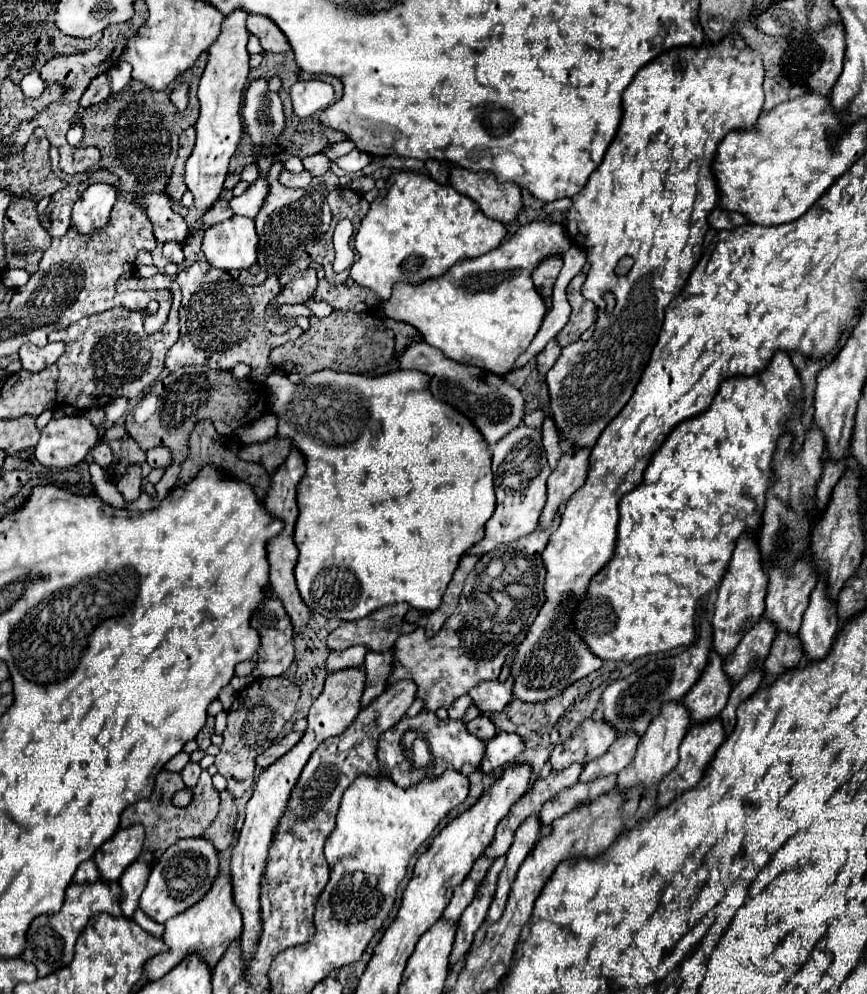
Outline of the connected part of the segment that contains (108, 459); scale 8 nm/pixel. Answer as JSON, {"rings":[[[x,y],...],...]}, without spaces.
{"rings":[[[98,443],[94,449],[92,449],[92,459],[102,467],[102,469],[108,469],[110,463],[112,463],[112,451],[106,443]]]}

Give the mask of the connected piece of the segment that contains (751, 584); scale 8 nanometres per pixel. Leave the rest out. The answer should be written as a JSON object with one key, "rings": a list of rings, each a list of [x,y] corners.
{"rings":[[[750,535],[740,537],[736,543],[736,549],[732,553],[730,567],[718,587],[718,599],[714,603],[714,619],[712,619],[714,645],[712,647],[722,659],[726,659],[736,649],[736,645],[740,643],[740,637],[750,627],[752,619],[758,621],[762,617],[766,589],[768,589],[768,575],[764,573],[762,563],[760,563],[758,543]]]}

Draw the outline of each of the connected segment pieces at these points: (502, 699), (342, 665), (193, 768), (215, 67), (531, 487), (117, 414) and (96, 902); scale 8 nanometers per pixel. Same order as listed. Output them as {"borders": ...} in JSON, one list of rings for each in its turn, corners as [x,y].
{"borders":[[[[512,679],[504,683],[498,683],[498,681],[480,683],[474,689],[470,689],[468,695],[474,699],[474,705],[480,709],[480,713],[500,711],[512,699]]],[[[364,645],[348,647],[348,649],[344,649],[344,651],[334,651],[334,653],[330,653],[330,657],[328,657],[328,661],[326,661],[326,671],[328,671],[328,673],[334,673],[334,671],[350,669],[350,667],[362,667],[366,651],[368,651],[368,649],[366,649]]],[[[190,761],[190,763],[182,769],[182,779],[184,779],[184,783],[186,783],[188,787],[192,787],[192,785],[196,785],[198,777],[200,777],[200,765],[194,763],[194,761]]],[[[236,9],[232,11],[224,23],[222,23],[222,31],[216,39],[216,43],[210,47],[208,51],[208,65],[204,69],[204,75],[200,79],[200,87],[198,87],[198,99],[200,99],[200,117],[196,121],[196,147],[190,155],[190,159],[186,161],[186,185],[194,195],[194,207],[202,213],[210,211],[212,205],[218,201],[220,193],[222,193],[222,185],[224,185],[224,177],[228,173],[228,163],[240,143],[242,137],[242,121],[240,121],[240,103],[242,103],[242,89],[248,83],[248,73],[250,73],[250,53],[246,49],[248,45],[248,29],[246,29],[246,19],[248,13],[244,13],[244,9]]],[[[520,425],[504,439],[500,439],[492,449],[492,471],[494,471],[494,491],[496,491],[496,511],[486,523],[486,537],[476,543],[468,553],[482,555],[496,549],[502,543],[518,541],[538,529],[538,517],[546,503],[546,479],[552,473],[546,463],[546,453],[542,447],[542,433]]],[[[116,397],[110,405],[106,405],[104,409],[106,409],[106,419],[110,421],[110,423],[116,423],[126,411],[128,411],[128,397]]],[[[98,879],[96,883],[72,883],[66,889],[66,899],[64,905],[58,913],[48,913],[48,915],[38,915],[26,933],[26,949],[22,953],[24,961],[30,961],[38,969],[38,977],[44,977],[48,973],[54,973],[62,967],[66,967],[72,957],[74,957],[74,943],[78,935],[82,933],[84,925],[88,919],[96,913],[110,913],[110,915],[120,915],[120,885],[118,883],[108,883]]]]}

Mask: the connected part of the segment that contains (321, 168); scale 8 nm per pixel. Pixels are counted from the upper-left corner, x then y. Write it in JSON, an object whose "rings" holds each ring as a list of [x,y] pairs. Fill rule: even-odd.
{"rings":[[[316,153],[304,159],[304,167],[316,177],[316,175],[324,175],[330,169],[332,161],[328,161],[328,157],[324,157],[324,153]]]}

